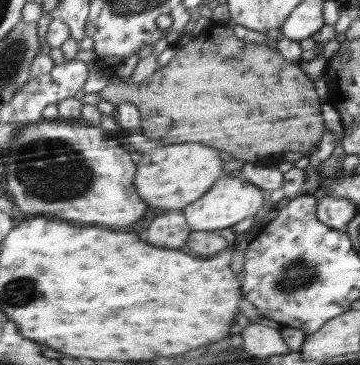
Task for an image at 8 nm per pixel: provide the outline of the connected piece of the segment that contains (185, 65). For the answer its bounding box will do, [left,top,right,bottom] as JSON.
[101,24,329,168]

